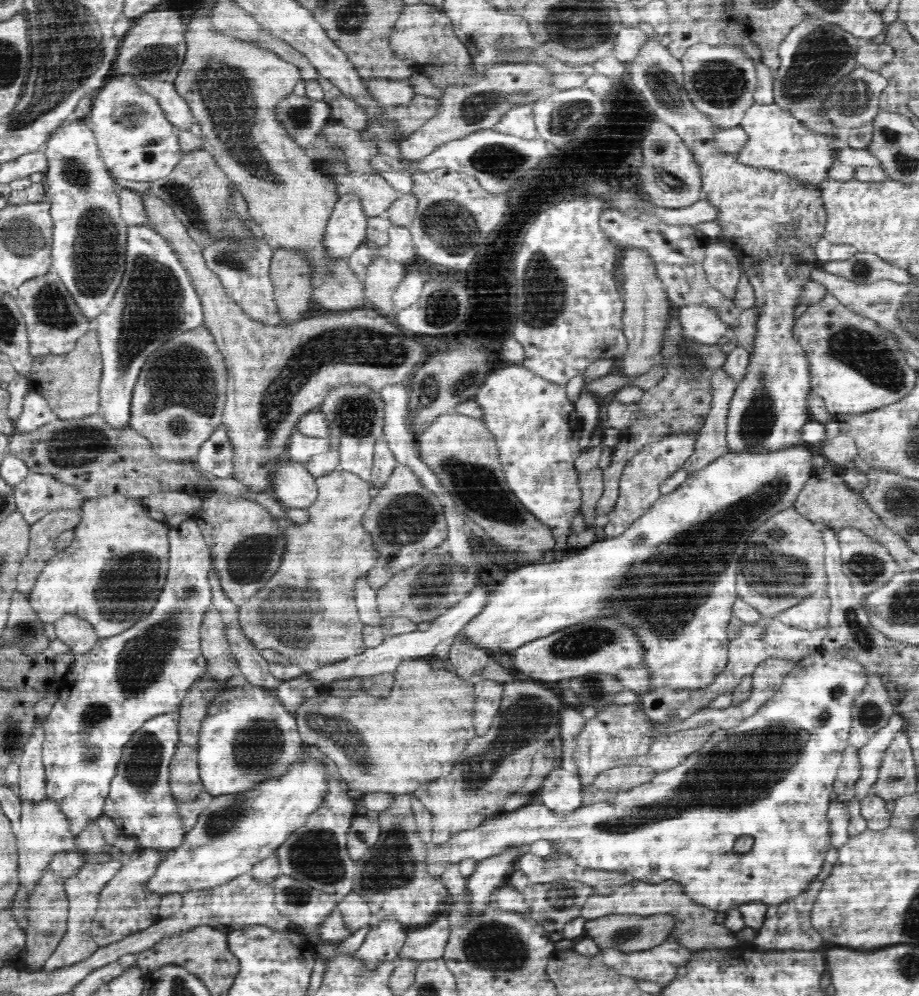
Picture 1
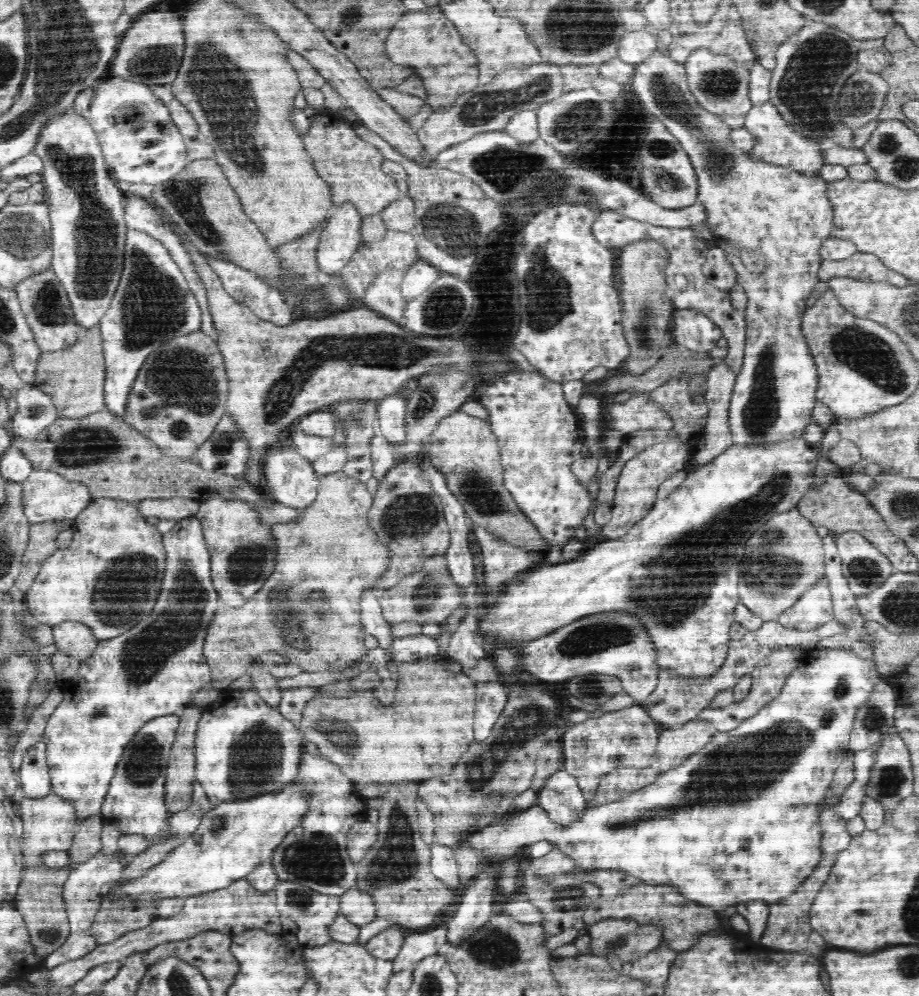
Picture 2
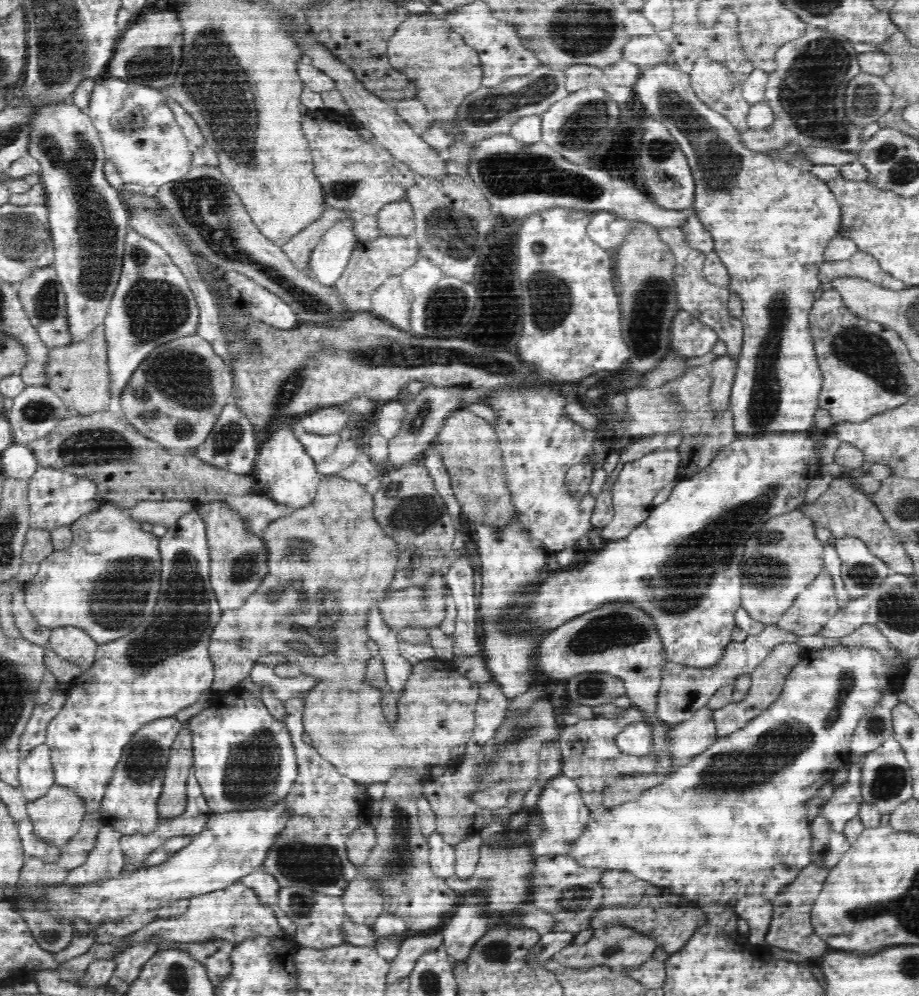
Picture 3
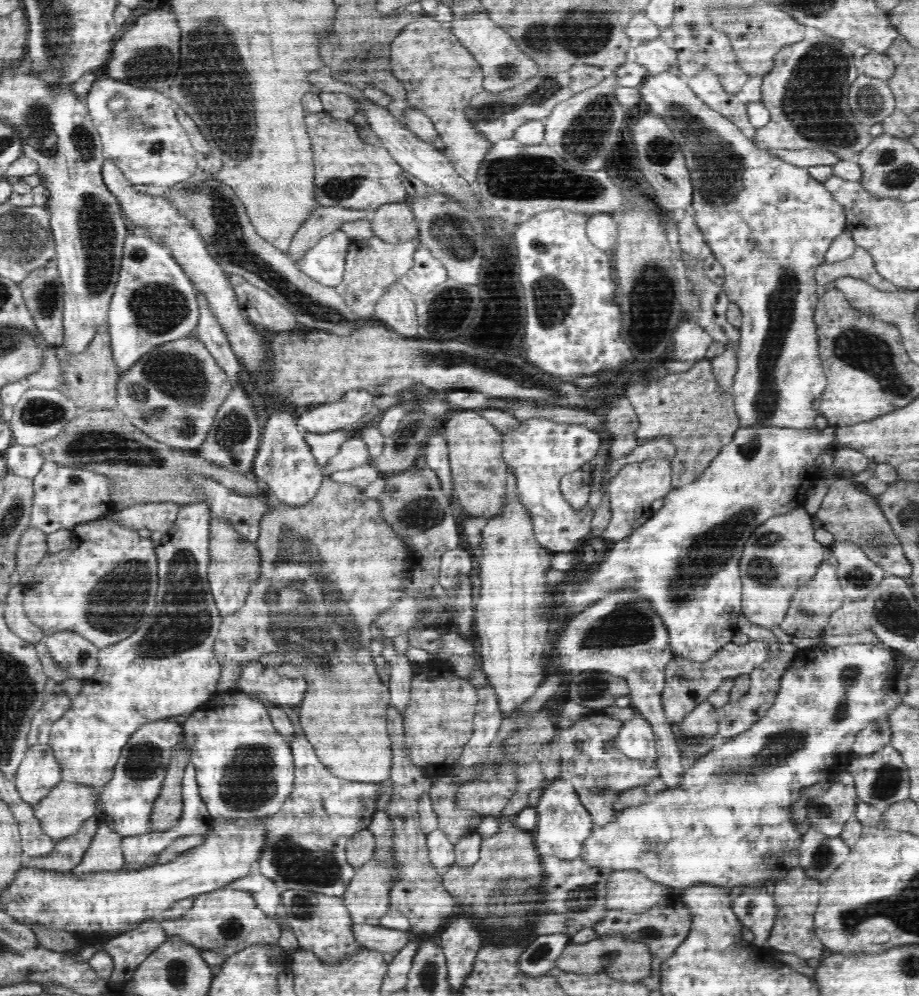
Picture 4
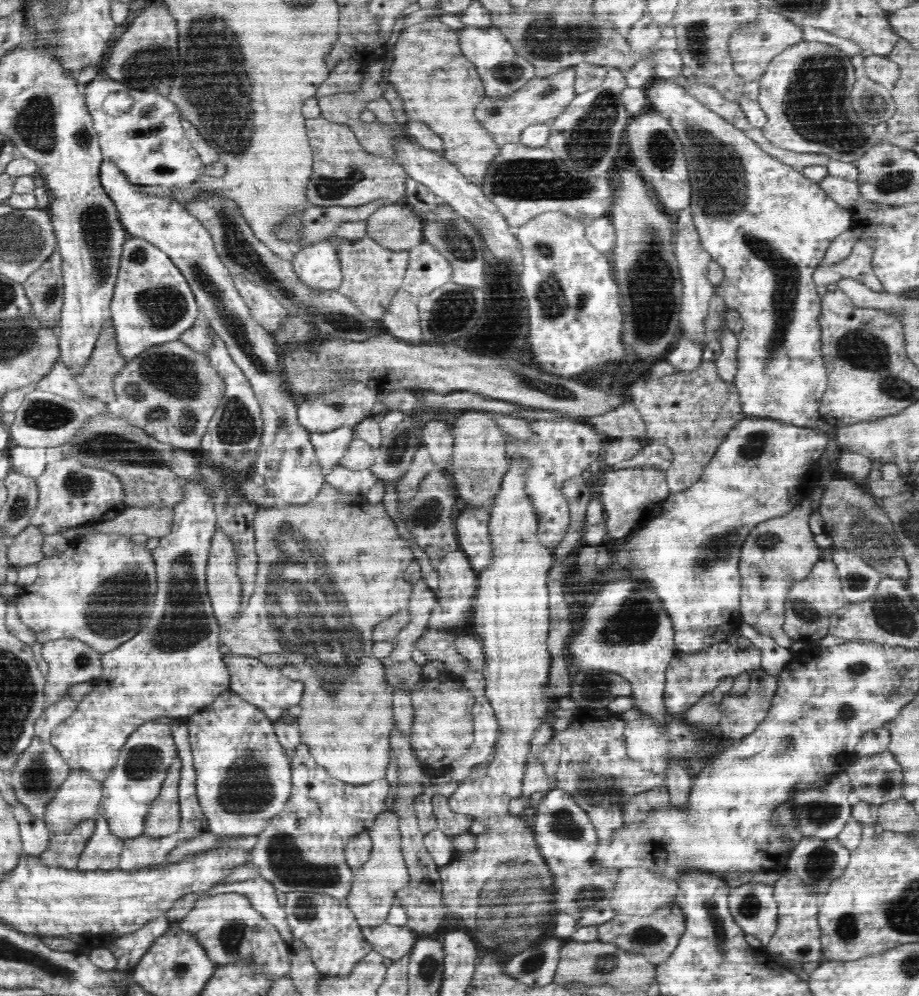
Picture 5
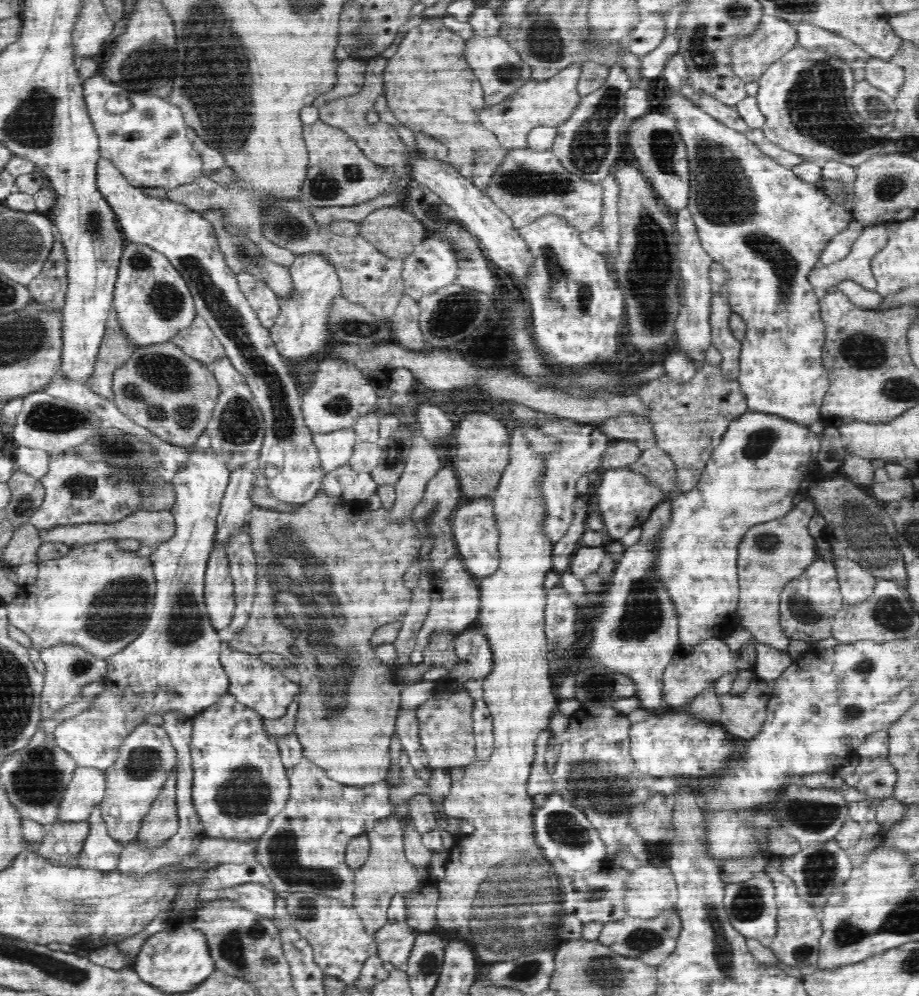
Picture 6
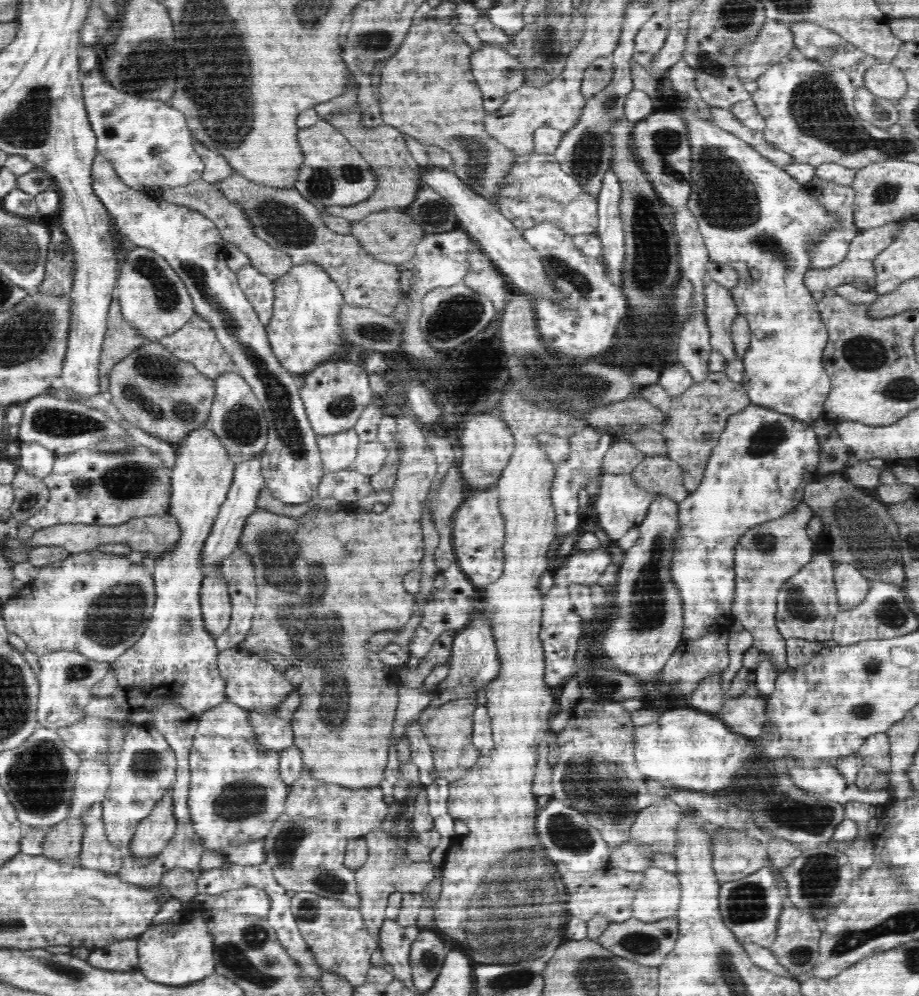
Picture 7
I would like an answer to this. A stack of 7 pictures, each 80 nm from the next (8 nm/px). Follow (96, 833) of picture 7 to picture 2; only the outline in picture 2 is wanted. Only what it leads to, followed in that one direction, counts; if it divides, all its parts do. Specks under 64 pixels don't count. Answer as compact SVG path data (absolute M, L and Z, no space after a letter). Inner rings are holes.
M104 820L102 827L102 849L100 849L90 860L77 864L69 872L69 876L63 886L63 899L66 903L66 913L68 914L70 934L68 940L62 944L56 952L49 954L43 960L43 967L46 969L64 964L69 960L74 960L86 956L98 946L97 940L91 935L90 928L99 910L100 896L106 887L109 887L122 876L122 864L120 864L120 853L118 840L121 840L120 832L112 823Z

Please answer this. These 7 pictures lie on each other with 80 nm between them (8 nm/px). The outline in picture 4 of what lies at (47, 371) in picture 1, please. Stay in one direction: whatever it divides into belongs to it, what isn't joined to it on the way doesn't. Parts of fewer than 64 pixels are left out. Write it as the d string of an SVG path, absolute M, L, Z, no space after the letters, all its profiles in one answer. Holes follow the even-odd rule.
M102 324L97 329L94 339L88 344L88 348L78 355L70 355L62 346L55 348L55 355L60 360L63 382L60 391L66 398L76 403L80 410L82 406L97 406L98 409L110 409L117 404L117 380L119 369L113 358L109 324Z

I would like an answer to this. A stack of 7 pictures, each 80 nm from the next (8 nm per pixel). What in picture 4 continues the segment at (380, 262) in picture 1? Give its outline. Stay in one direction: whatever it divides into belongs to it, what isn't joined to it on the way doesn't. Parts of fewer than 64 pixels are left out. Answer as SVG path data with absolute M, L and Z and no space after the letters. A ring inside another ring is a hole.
M390 284L388 293L380 298L375 309L375 320L406 338L418 338L418 320L414 297L400 284Z

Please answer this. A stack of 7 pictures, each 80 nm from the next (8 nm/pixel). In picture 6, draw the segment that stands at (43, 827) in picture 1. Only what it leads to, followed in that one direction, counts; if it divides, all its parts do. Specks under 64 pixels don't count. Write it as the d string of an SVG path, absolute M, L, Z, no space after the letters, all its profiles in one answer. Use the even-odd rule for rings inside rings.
M76 768L72 781L66 788L58 821L86 821L94 808L105 800L107 778L98 768Z

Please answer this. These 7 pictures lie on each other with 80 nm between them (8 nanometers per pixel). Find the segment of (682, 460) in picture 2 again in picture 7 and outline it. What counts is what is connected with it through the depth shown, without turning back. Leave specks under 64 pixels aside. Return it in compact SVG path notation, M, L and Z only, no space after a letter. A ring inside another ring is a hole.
M610 474L600 476L598 499L595 502L599 527L608 534L612 543L620 540L632 527L637 527L646 516L650 503L658 494L646 492L635 485L630 474Z

